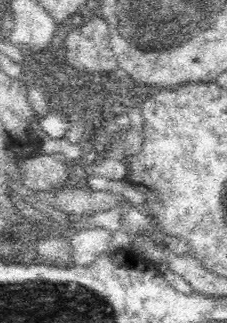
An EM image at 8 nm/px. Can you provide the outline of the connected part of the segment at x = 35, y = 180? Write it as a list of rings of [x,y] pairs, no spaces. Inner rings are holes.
[[[49,154],[21,158],[18,163],[18,172],[22,177],[22,184],[34,191],[56,190],[69,177],[69,167],[61,160]]]

